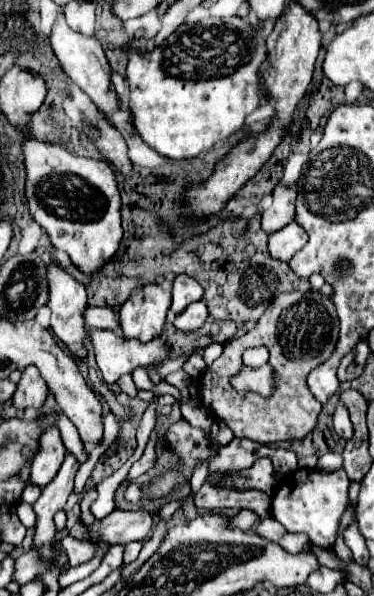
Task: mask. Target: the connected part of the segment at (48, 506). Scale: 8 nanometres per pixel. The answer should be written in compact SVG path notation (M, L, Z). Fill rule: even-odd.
M65 455L65 461L55 475L55 479L43 487L41 497L35 501L33 509L37 513L37 533L35 533L35 549L43 553L43 557L51 557L51 545L53 545L53 535L55 535L55 523L53 515L65 507L67 497L73 491L73 479L79 471L79 461L75 455Z

